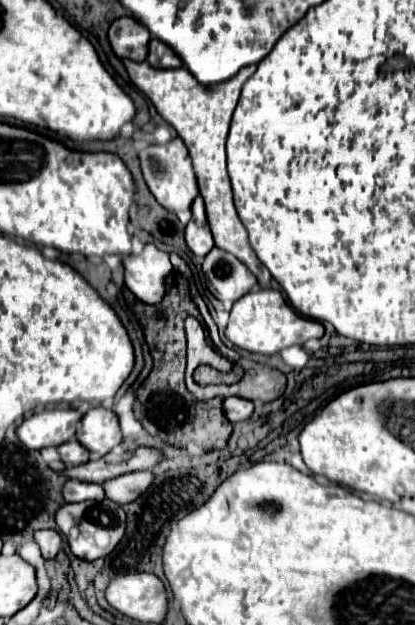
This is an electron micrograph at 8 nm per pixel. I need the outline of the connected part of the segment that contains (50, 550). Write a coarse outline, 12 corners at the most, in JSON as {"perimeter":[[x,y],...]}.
{"perimeter":[[56,530],[34,534],[42,556],[54,558],[62,548],[62,536]]}

